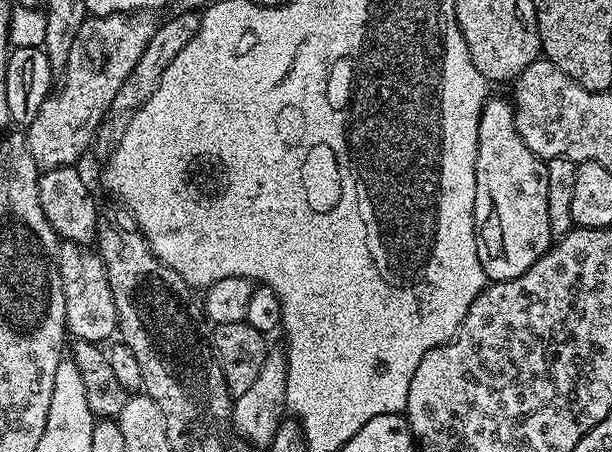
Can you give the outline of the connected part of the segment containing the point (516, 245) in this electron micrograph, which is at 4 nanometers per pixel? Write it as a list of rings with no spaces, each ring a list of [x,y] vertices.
[[[488,98],[484,101],[484,109],[480,115],[478,122],[478,144],[476,154],[476,189],[474,190],[474,218],[476,219],[476,241],[478,242],[478,262],[482,262],[482,270],[485,277],[489,281],[509,280],[510,278],[518,278],[518,274],[526,274],[526,270],[530,270],[530,266],[534,266],[534,262],[538,262],[538,258],[542,258],[542,254],[548,251],[554,243],[554,237],[550,230],[550,206],[546,202],[546,182],[548,181],[548,165],[530,150],[530,146],[526,146],[526,142],[522,142],[522,138],[516,129],[516,110],[511,99],[494,100]]]

